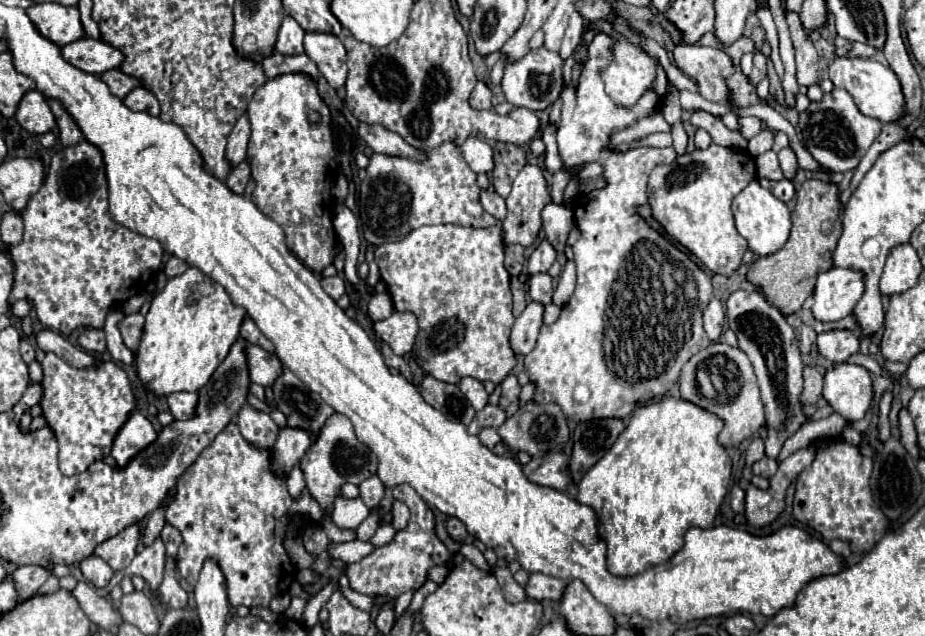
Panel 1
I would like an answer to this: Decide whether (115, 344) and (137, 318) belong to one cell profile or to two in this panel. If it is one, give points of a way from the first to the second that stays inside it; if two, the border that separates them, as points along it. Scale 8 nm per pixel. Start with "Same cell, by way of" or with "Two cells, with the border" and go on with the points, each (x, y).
Two cells, with the border (125, 316), (119, 323), (119, 329), (121, 330), (125, 345), (136, 354)

